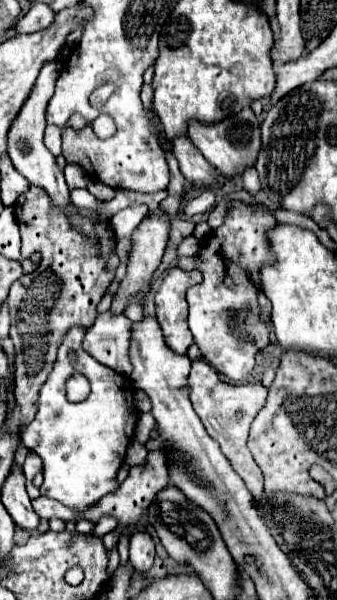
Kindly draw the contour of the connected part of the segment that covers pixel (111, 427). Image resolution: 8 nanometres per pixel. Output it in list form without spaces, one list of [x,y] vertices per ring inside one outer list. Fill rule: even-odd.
[[[80,325],[70,327],[58,349],[58,359],[48,375],[46,383],[38,395],[36,417],[22,427],[22,443],[38,453],[44,463],[44,483],[40,493],[76,507],[76,511],[94,505],[102,495],[116,491],[116,473],[124,463],[124,455],[134,437],[134,427],[138,421],[138,411],[132,403],[132,387],[126,375],[100,365],[90,353],[82,349],[86,329]],[[68,351],[76,351],[76,363],[68,361]],[[80,371],[90,381],[90,395],[80,403],[70,403],[66,399],[64,383],[74,373]]]

